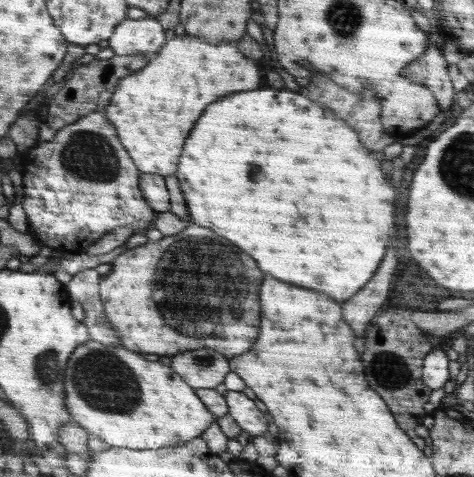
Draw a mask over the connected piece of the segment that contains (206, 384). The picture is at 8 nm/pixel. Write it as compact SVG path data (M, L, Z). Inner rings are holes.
M214 348L176 355L172 358L172 367L196 389L215 389L233 371L231 359Z

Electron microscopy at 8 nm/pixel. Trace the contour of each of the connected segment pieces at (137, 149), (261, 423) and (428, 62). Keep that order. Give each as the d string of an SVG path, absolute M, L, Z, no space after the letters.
M178 36L172 42L168 42L162 48L160 56L152 60L144 70L132 76L128 75L128 78L118 82L118 90L112 99L112 106L108 106L106 113L116 124L124 146L132 152L132 158L139 165L141 172L166 176L178 172L178 162L184 144L212 102L218 102L220 98L232 92L252 90L258 86L260 86L258 66L240 52L236 42L210 44L208 40L198 36Z
M229 391L226 398L230 404L230 415L242 430L254 437L266 433L268 422L262 411L254 406L254 400L250 400L242 391Z
M432 38L432 44L426 46L426 52L414 62L410 62L402 70L402 75L414 83L426 85L436 100L439 100L440 112L444 112L448 116L450 106L454 102L454 88L452 88L448 72L446 72L445 58L442 58L443 48L440 48L440 52L438 52L436 47L438 47L437 43Z

